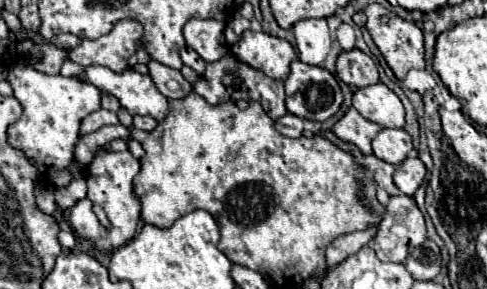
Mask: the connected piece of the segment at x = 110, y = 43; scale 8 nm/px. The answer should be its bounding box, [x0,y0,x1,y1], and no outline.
[69,20,143,72]

